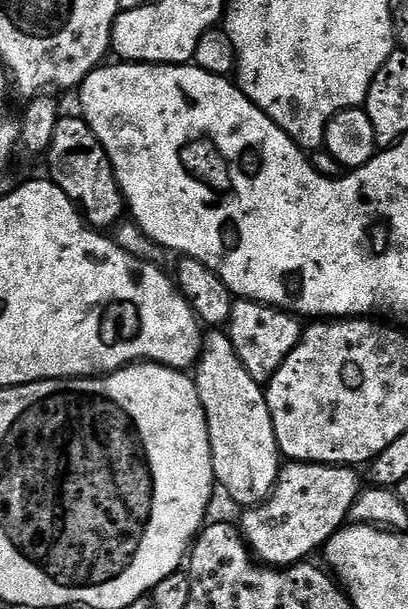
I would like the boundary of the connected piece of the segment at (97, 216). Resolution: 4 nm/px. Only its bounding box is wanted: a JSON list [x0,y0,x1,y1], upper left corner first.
[45,115,125,230]

